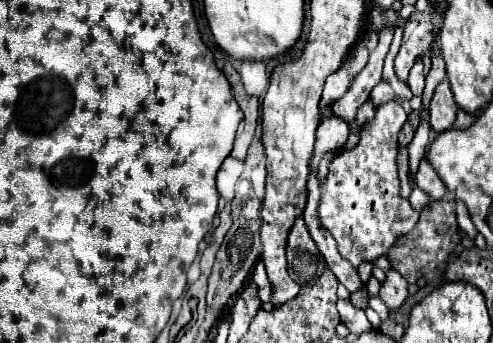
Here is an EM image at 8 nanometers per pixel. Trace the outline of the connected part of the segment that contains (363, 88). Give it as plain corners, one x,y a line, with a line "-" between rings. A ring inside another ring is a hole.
384,29
384,31
380,31
378,35
380,35
378,47
370,53
370,59
368,59
366,67
352,79
352,83
350,83
348,91
344,93
344,97
338,99
338,101
332,105
332,113
338,113
338,115
346,117
348,123
356,117
358,107
368,101
370,91
372,91
372,89
380,83
380,79
382,79
384,57
386,57
388,47
390,47
390,43
392,43
394,31
392,31
392,29

